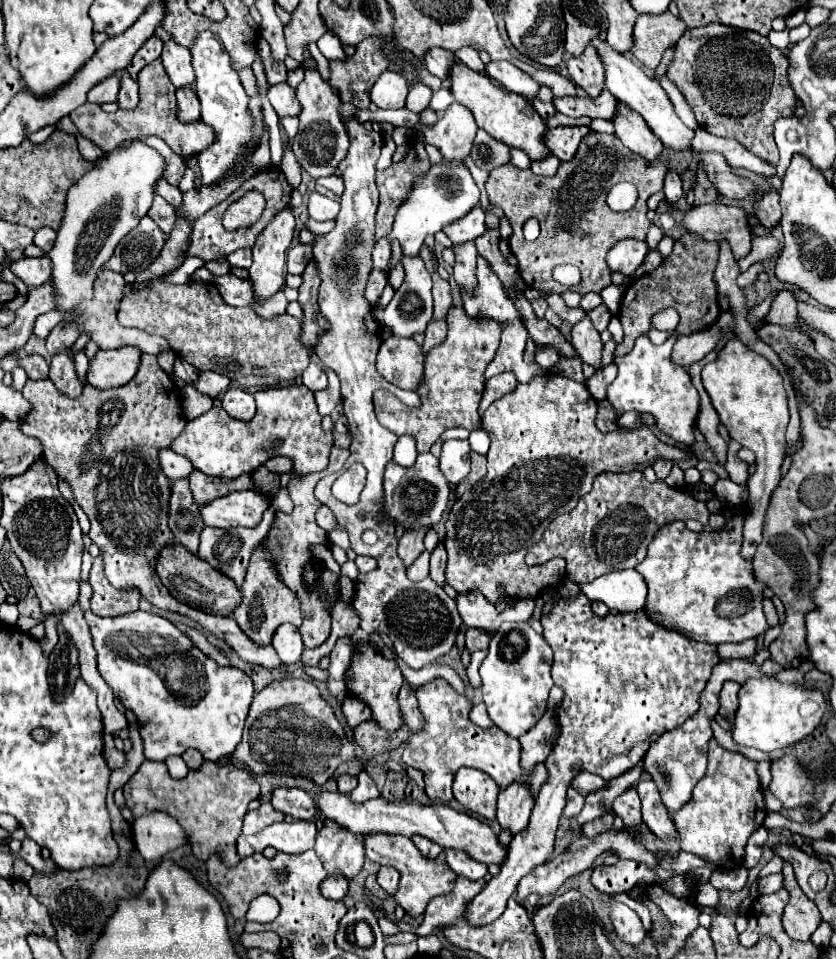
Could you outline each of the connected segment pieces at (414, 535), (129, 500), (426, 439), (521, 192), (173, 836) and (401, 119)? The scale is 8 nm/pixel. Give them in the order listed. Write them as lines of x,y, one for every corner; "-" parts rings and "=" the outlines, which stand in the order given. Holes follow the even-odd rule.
413,530
413,532
405,532
403,538
399,540
399,546
397,546
397,556
403,560
405,568
409,568
415,558
425,550
423,548
423,536
425,536
425,530
=
143,354
139,370
127,386
97,390
87,384
75,400
59,394
51,380
29,380
25,398
33,404
33,412
21,422
21,432
43,442
43,460
71,484
77,504
91,520
89,536
101,548
107,580
115,588
135,586
151,604
179,612
225,638
243,660
279,668
283,662
271,644
255,644
233,616
205,614
177,602
155,574
159,550
175,544
167,528
169,478
161,472
157,450
169,448
187,422
179,410
179,396
177,384
159,368
157,358
=
451,306
447,314
447,324
447,338
427,354
425,378
417,390
417,394
421,396
420,405
401,404
393,392
387,390
379,390
373,396
377,420
383,426
391,428
397,436
415,436
419,452
427,452
431,444
441,436
441,432
449,428
449,424
461,424
467,430
481,428
479,400
485,390
483,374
487,364
493,360
495,350
499,348
499,338
503,332
503,324
483,318
475,320
467,316
465,310
459,306
-
420,406
421,408
418,408
=
589,132
573,160
561,162
555,176
541,178
530,169
519,169
511,162
489,172
485,184
489,200
493,200
513,226
513,236
509,246
513,256
519,260
519,274
523,282
539,292
577,290
581,294
601,292
611,284
611,272
605,264
607,252
615,242
623,238
645,240
651,220
647,218
647,200
651,194
663,190
663,178
669,170
667,162
647,162
641,156
629,152
615,134
-
617,182
633,182
639,190
637,204
627,212
613,212
607,206
607,194
-
535,216
541,224
541,234
537,240
527,242
523,238
521,226
527,218
-
559,264
573,264
581,272
581,282
565,286
553,280
553,268
=
151,812
151,816
139,816
139,820
133,822
133,842
147,862
157,862
167,852
173,852
181,846
187,846
187,836
183,836
179,822
171,820
165,812
=
405,107
398,110
378,109
376,112
372,112
369,109
359,110
359,112
355,114
355,120
359,120
359,122
386,121
395,127
404,126
411,129
418,123
419,118
419,114
415,114

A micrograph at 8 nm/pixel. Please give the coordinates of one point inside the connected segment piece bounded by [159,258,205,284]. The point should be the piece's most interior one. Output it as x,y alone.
181,275

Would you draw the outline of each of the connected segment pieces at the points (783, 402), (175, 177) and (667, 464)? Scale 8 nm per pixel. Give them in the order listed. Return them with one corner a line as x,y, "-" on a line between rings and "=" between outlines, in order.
731,340
719,352
717,360
703,368
703,386
717,410
721,424
727,428
729,438
739,442
743,448
755,452
757,470
749,476
749,516
743,524
743,560
751,560
763,536
765,512
769,498
781,480
781,464
785,458
785,428
789,422
787,390
779,370
761,354
749,350
741,340
=
145,136
145,138
127,140
127,144
121,144
119,148
127,148
127,146
135,144
135,142
143,142
143,144
155,148
155,150
167,160
167,168
165,168
165,172
163,172
163,180
167,180
169,184
179,186
179,182
181,182
181,178
183,178
183,172
185,172
185,160
179,158
161,138
155,138
155,136
=
663,458
655,460
655,464
653,464
653,470
655,470
655,474
657,474
659,480
667,478
667,474
671,472
671,468
673,468
673,462
671,460
663,460

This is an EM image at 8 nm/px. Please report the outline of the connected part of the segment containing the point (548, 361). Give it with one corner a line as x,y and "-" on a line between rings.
541,348
535,354
535,362
539,362
539,366
545,368
545,370
551,370
559,362
559,358
561,356
555,350
551,350
551,348

